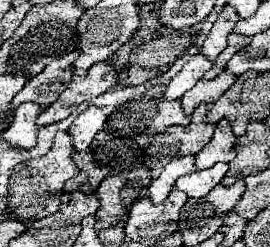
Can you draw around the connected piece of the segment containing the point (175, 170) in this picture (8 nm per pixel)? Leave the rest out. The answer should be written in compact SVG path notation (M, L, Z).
M183 156L183 158L177 158L177 160L169 162L169 164L161 170L159 178L155 178L155 180L149 184L149 200L155 202L155 204L161 204L161 202L167 198L167 194L173 190L175 180L177 180L179 176L189 174L189 172L195 170L193 164L195 164L195 156Z

